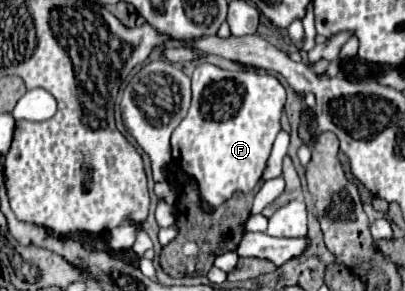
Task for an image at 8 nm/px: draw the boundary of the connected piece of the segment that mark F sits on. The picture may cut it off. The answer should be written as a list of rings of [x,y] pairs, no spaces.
[[[199,63],[191,75],[191,91],[193,91],[193,99],[191,99],[191,107],[189,107],[189,113],[187,117],[179,123],[179,127],[173,131],[171,135],[171,155],[173,155],[173,161],[179,165],[181,171],[185,171],[191,179],[195,179],[197,187],[199,187],[199,195],[203,201],[207,201],[211,207],[219,207],[221,203],[225,203],[227,199],[233,197],[235,191],[241,191],[241,193],[249,193],[261,179],[263,175],[263,169],[267,165],[267,159],[269,159],[269,153],[271,153],[271,147],[273,147],[273,141],[277,137],[277,133],[281,131],[281,113],[283,113],[283,105],[285,105],[285,87],[283,83],[267,73],[267,71],[225,71],[221,67],[215,67],[211,63]]]

